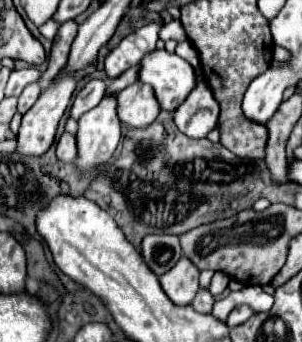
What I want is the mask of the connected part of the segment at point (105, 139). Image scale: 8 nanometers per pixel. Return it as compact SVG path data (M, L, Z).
M107 96L101 104L79 118L77 132L77 172L95 172L107 164L121 140L121 124L115 112L115 96Z

